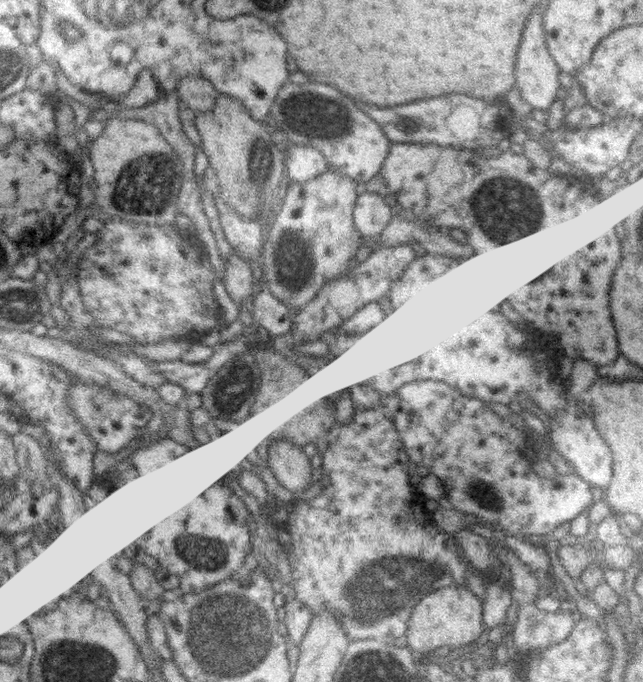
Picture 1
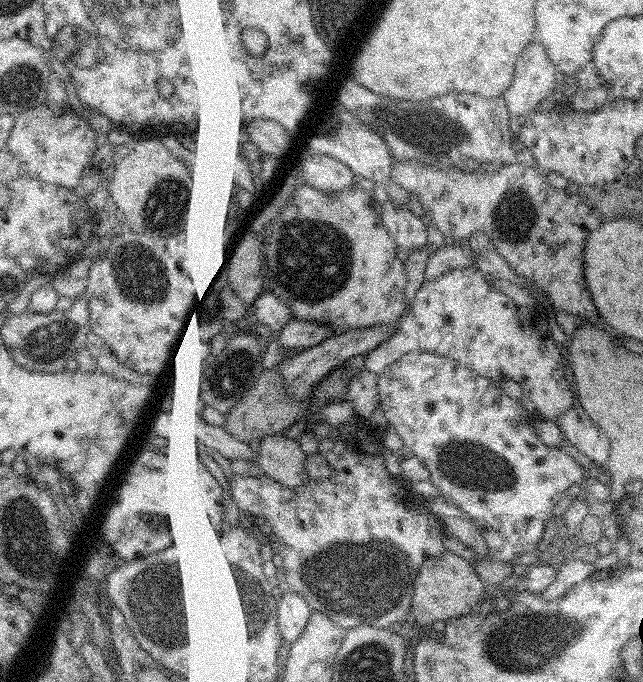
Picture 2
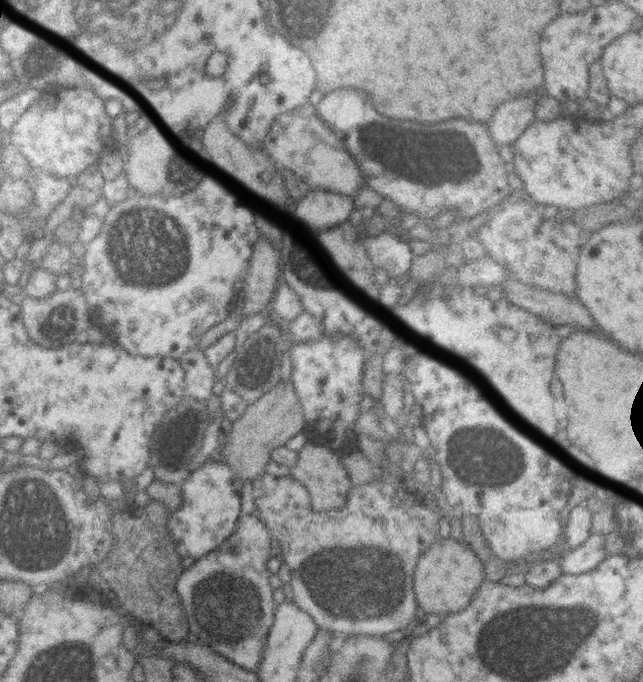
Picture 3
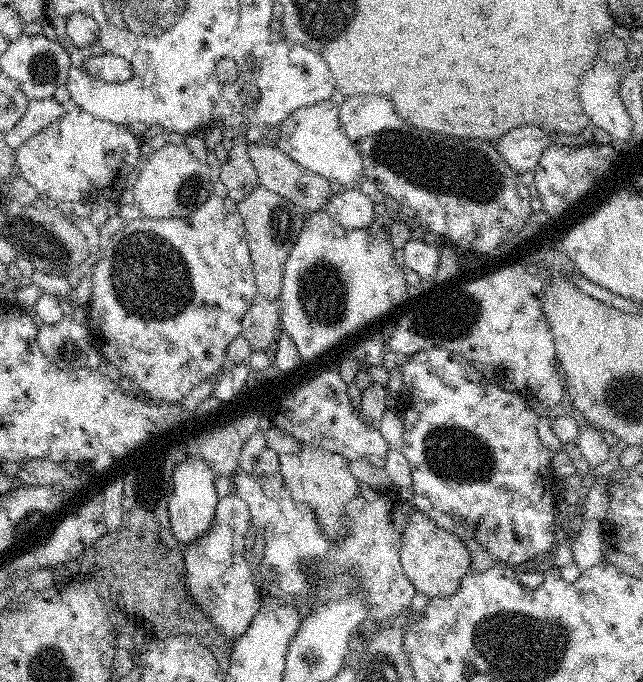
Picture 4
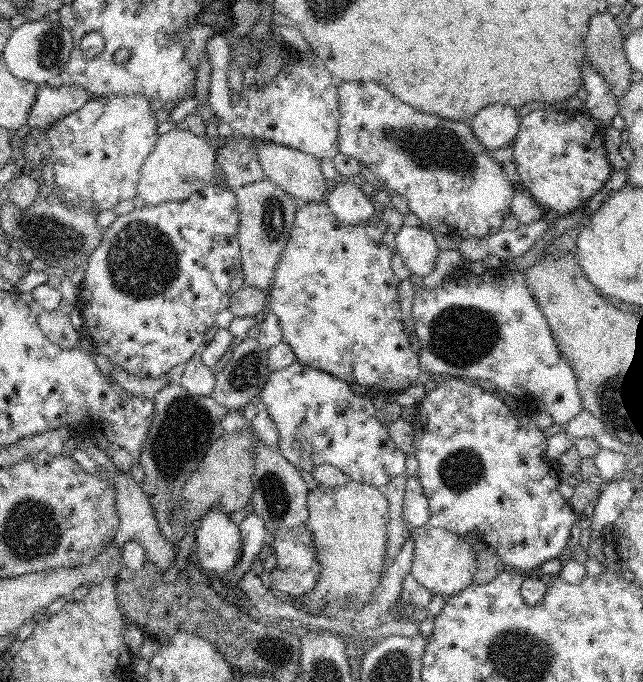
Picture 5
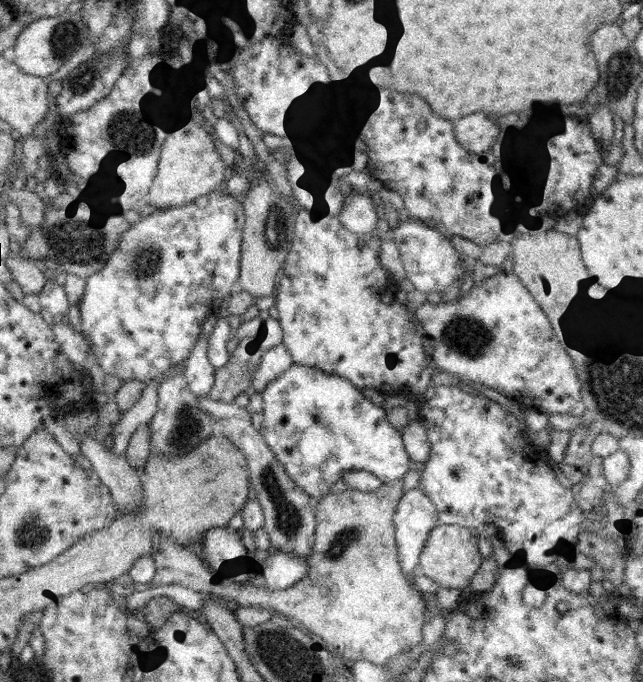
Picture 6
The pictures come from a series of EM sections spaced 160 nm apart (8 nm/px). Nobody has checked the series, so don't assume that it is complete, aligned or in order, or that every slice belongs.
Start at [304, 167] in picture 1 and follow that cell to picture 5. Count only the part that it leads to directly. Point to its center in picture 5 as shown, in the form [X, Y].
[347, 201]

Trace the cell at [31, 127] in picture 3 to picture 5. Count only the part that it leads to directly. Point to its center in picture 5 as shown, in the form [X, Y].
[99, 152]

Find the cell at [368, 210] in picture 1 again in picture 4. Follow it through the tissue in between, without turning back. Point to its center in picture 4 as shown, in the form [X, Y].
[419, 257]

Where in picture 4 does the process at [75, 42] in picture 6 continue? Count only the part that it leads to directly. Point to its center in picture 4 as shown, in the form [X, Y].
[40, 65]

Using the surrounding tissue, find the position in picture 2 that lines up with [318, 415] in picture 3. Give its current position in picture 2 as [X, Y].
[294, 420]

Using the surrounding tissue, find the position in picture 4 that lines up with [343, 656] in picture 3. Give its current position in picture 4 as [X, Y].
[329, 646]

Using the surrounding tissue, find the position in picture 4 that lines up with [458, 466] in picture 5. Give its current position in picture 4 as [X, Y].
[446, 447]

